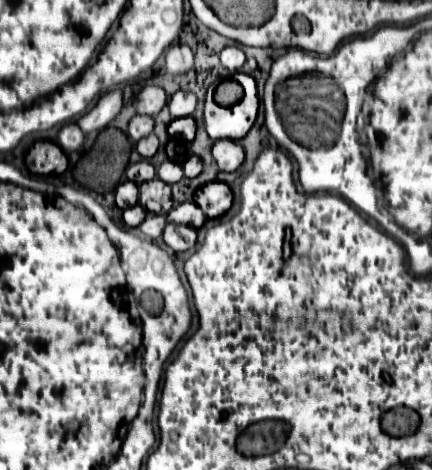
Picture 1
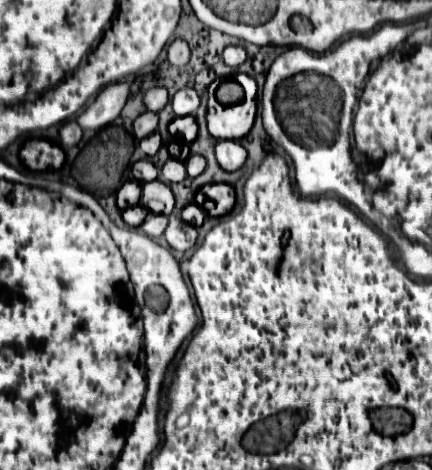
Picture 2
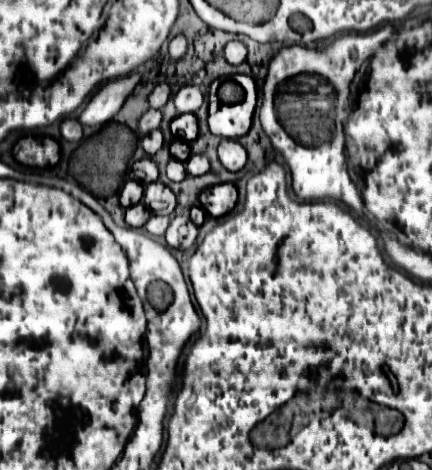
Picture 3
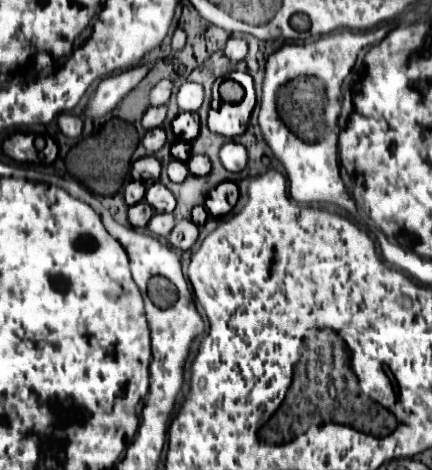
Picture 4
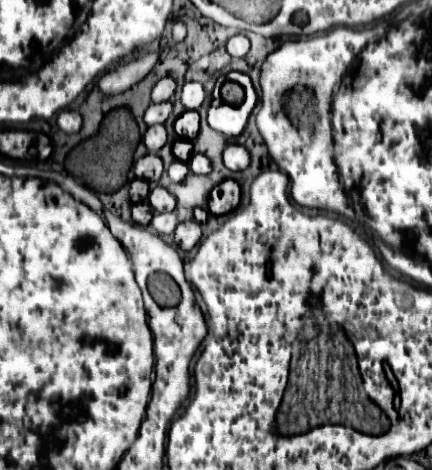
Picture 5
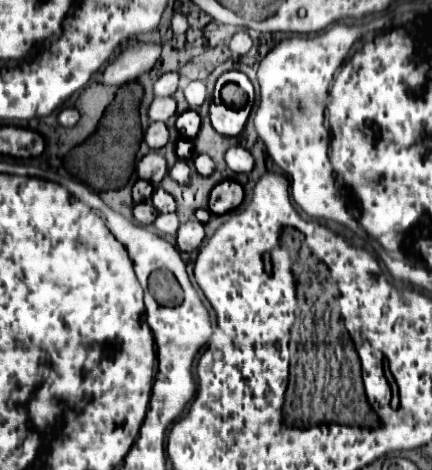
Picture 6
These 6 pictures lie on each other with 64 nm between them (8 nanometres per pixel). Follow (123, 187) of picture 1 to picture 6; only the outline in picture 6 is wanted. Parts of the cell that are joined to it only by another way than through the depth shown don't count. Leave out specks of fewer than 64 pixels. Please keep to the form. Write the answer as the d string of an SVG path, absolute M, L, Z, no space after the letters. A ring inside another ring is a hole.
M138 180L138 182L134 184L134 188L132 188L134 202L136 202L136 204L140 204L140 202L146 202L146 200L150 200L152 192L154 192L154 186L152 186L150 182L146 182L146 180Z

